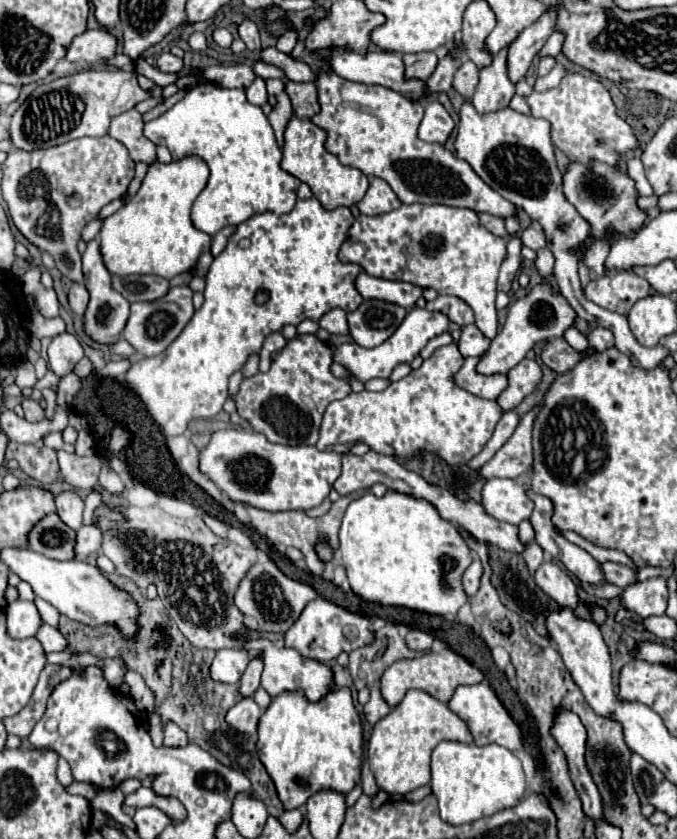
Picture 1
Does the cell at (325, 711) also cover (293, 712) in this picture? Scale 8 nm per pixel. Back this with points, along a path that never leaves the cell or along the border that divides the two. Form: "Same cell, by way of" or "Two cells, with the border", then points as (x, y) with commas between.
Same cell, by way of (297, 715)

